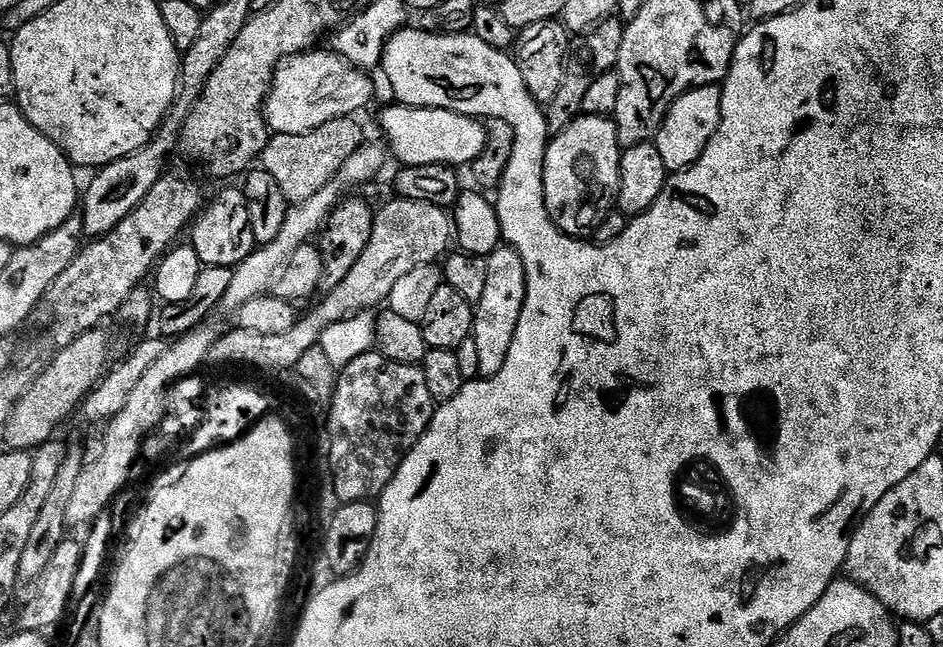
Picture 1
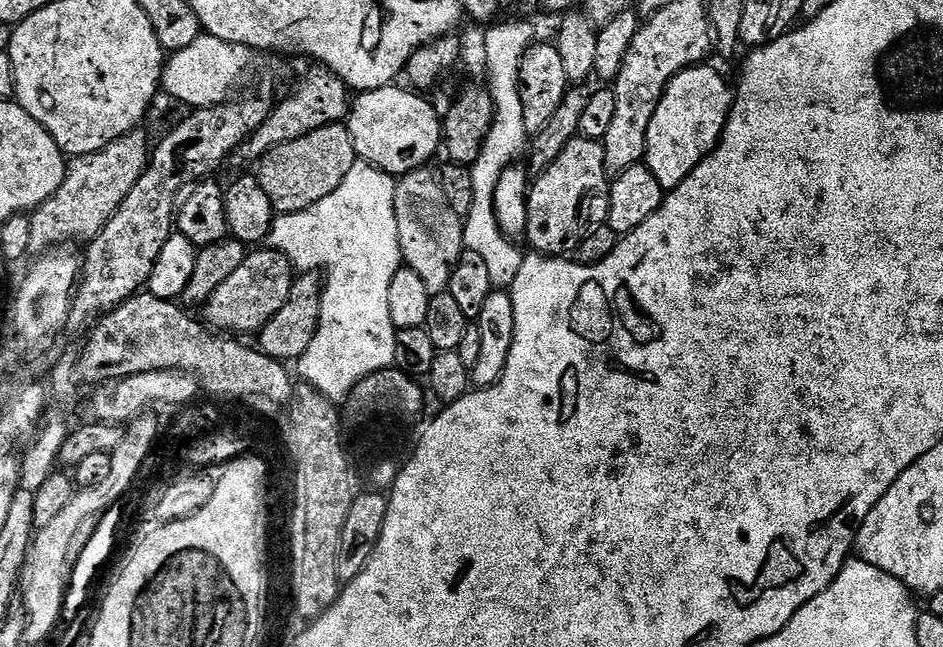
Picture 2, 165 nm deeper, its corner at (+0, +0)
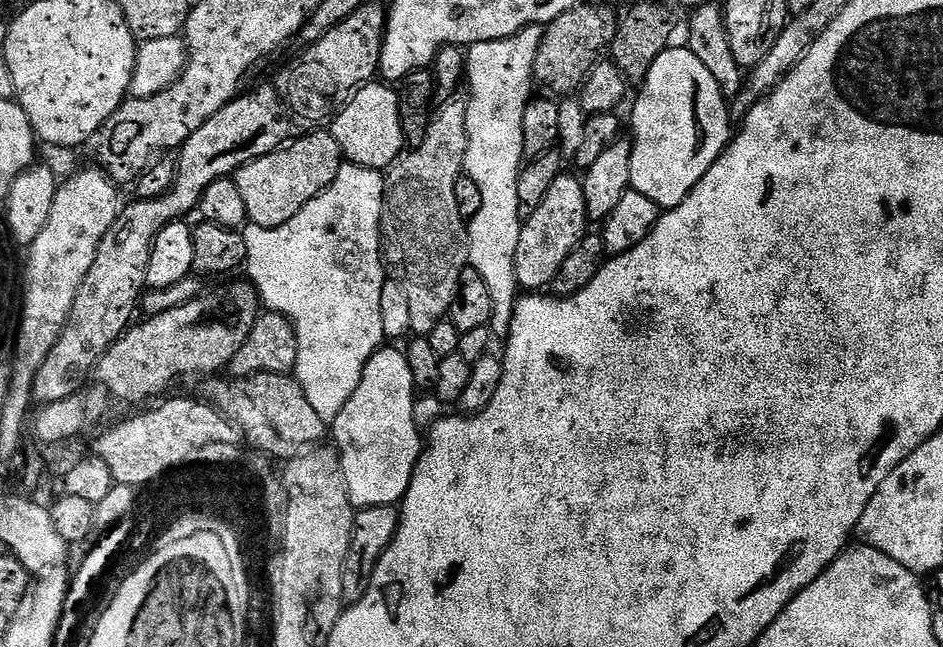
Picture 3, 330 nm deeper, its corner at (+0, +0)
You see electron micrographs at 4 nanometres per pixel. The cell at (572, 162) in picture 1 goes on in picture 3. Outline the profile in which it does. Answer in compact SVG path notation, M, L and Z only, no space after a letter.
M561 174L558 178L554 178L550 190L546 190L546 198L542 198L542 206L538 206L538 210L527 213L526 219L520 225L520 241L518 250L514 254L517 285L524 290L547 289L552 283L554 274L562 270L562 262L566 262L570 250L574 250L574 246L578 246L580 239L589 231L588 227L590 221L586 214L586 194L581 177Z

